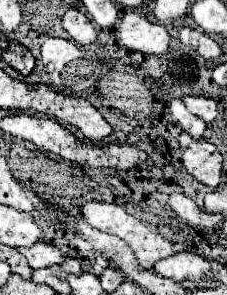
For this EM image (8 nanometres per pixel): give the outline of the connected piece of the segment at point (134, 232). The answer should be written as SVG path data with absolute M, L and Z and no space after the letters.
M92 201L92 203L86 203L82 207L82 217L88 221L88 225L92 225L94 229L98 229L102 233L110 233L110 235L116 235L116 237L124 237L124 241L132 247L132 251L136 253L136 257L138 257L138 261L140 261L140 265L144 269L152 269L158 259L164 259L164 257L174 255L174 245L166 237L162 237L160 233L150 231L136 217L132 217L130 213L126 213L124 207L120 207L120 205Z

